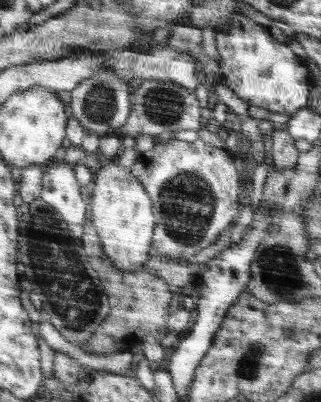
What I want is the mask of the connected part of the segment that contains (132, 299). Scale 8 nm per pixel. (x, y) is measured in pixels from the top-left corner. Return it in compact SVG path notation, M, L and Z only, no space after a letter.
M89 220L83 224L83 236L80 242L83 247L84 259L98 274L99 280L104 285L104 291L110 297L109 315L95 329L94 335L88 343L78 345L86 353L110 355L113 353L129 351L142 342L146 336L155 337L160 341L168 332L167 323L164 323L164 315L172 301L170 284L164 278L160 278L150 268L150 265L142 265L134 273L128 273L117 269L113 265L112 258L106 254L101 245L96 226Z

